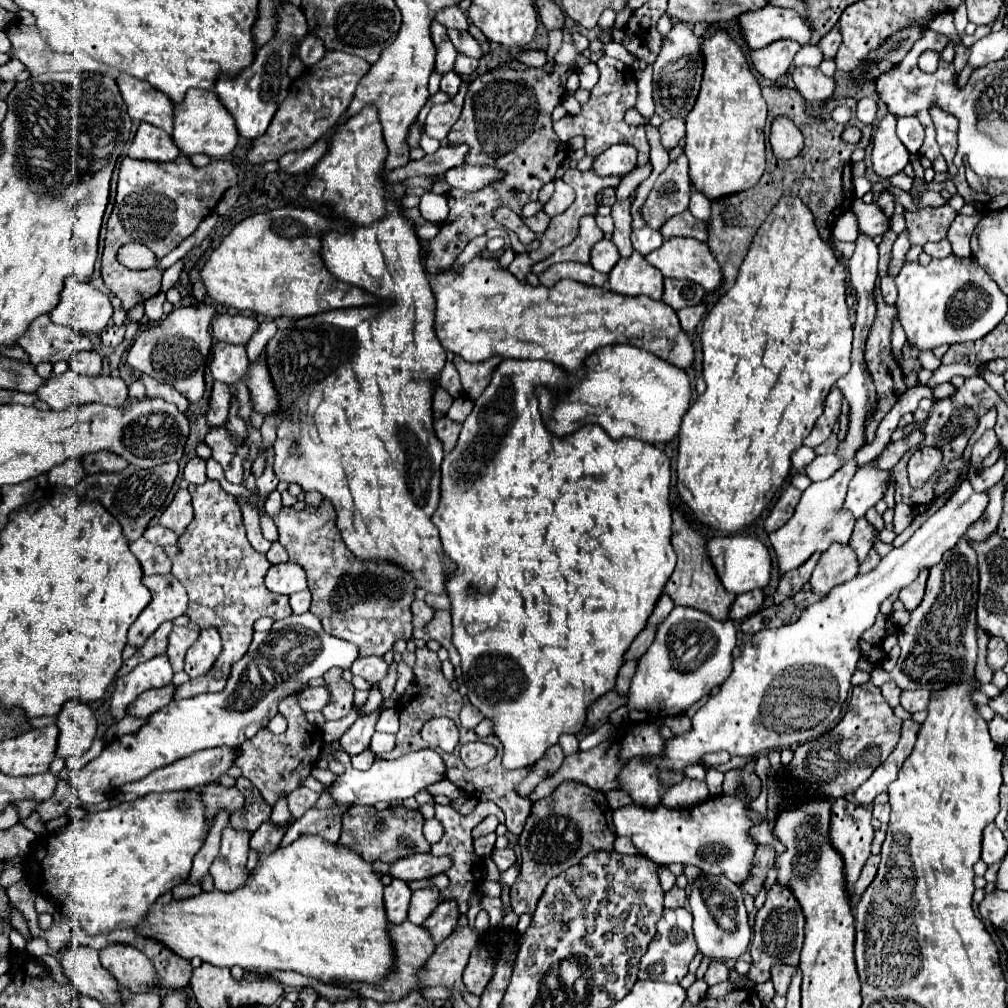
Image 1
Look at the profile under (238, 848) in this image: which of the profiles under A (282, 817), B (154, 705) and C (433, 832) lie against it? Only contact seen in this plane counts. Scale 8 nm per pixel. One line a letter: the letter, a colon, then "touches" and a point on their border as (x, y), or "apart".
A: apart
B: apart
C: apart

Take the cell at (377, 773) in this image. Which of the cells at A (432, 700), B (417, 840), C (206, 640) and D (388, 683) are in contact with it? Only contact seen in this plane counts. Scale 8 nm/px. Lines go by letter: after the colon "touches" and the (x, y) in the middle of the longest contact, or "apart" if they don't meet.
A: touches (401, 755)
B: touches (364, 805)
C: apart
D: apart

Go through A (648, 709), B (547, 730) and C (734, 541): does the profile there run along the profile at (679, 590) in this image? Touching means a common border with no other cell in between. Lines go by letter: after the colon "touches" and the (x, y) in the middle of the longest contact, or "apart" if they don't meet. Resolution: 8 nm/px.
A: touches (702, 610)
B: touches (673, 550)
C: touches (716, 571)

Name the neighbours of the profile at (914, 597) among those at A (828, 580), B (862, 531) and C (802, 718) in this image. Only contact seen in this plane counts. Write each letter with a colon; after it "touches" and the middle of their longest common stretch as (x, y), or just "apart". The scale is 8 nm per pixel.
A: apart
B: apart
C: touches (915, 578)

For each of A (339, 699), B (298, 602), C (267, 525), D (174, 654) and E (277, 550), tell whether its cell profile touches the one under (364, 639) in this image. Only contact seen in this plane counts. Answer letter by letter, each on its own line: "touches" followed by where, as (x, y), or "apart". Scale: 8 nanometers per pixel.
A: apart
B: touches (311, 597)
C: touches (276, 530)
D: apart
E: touches (285, 550)

